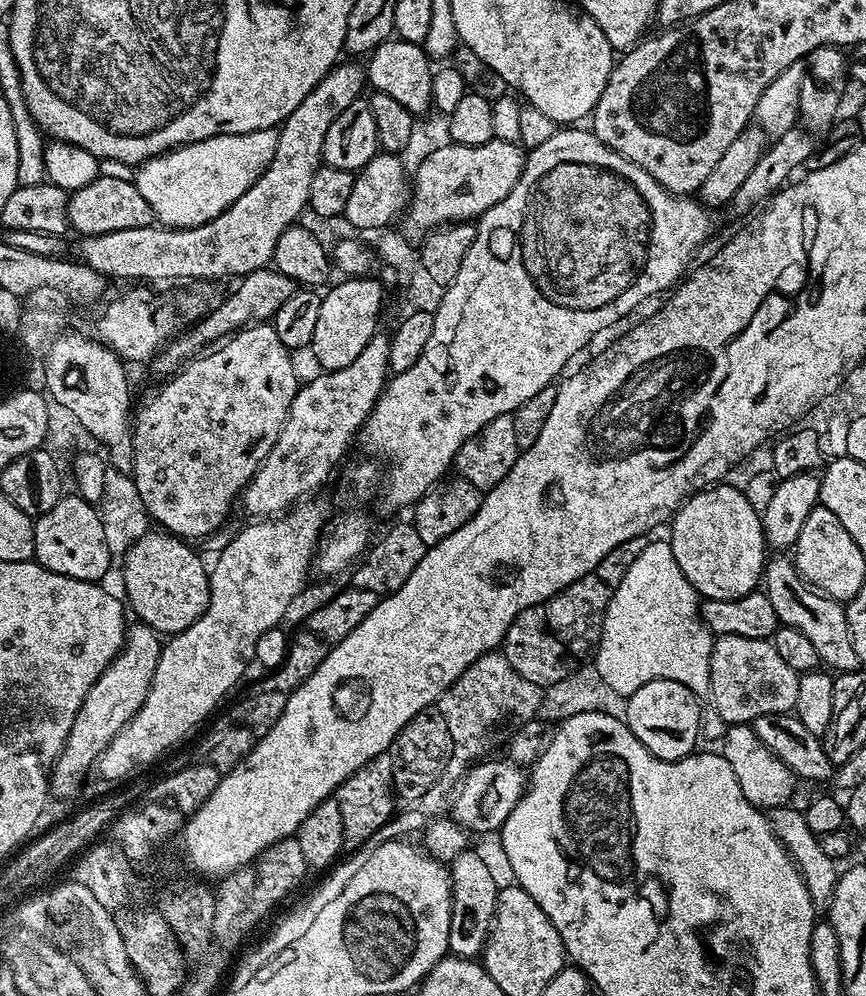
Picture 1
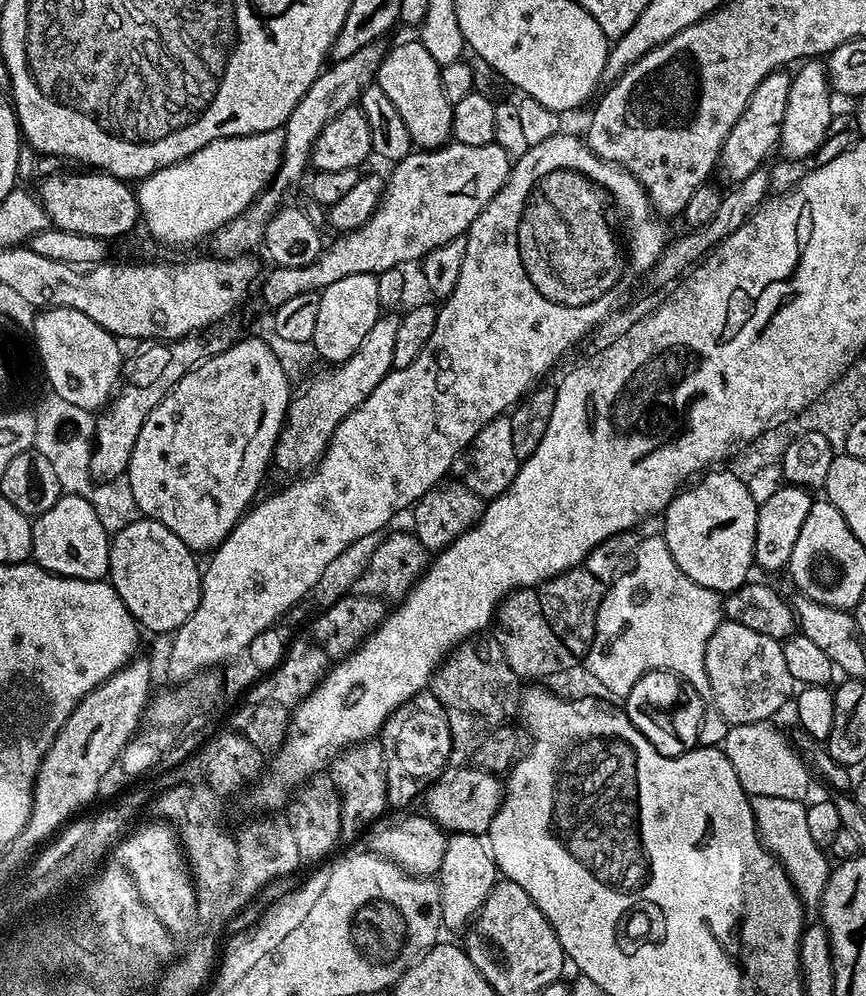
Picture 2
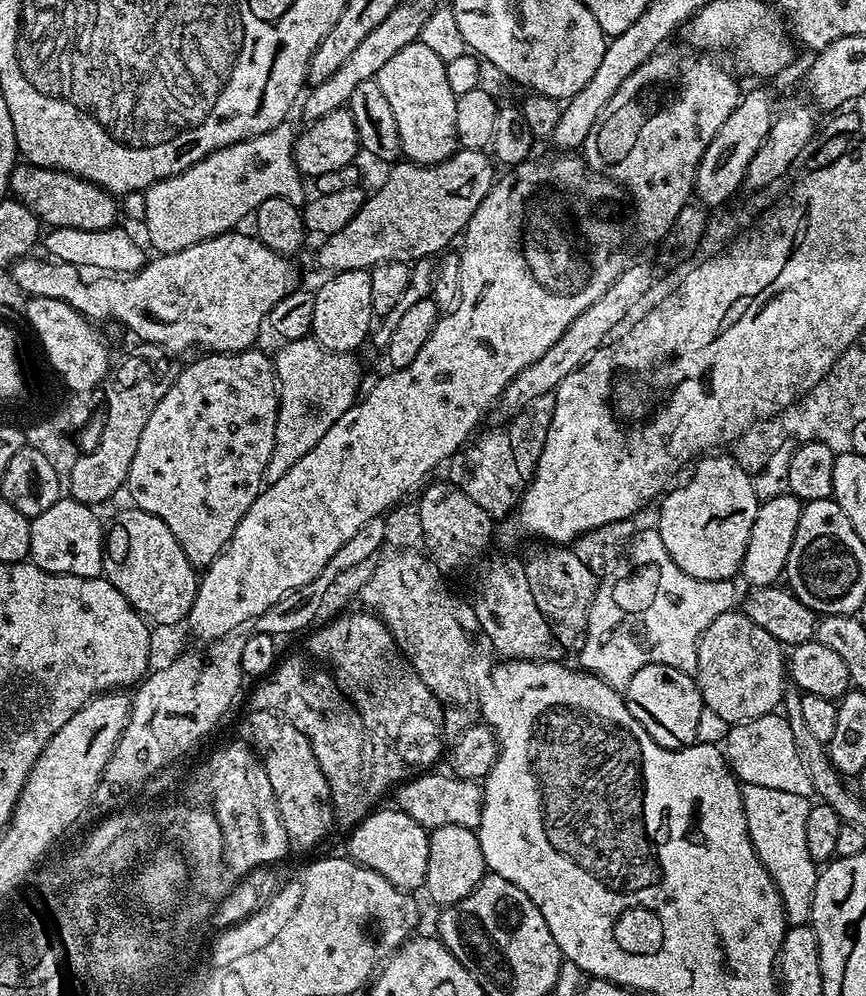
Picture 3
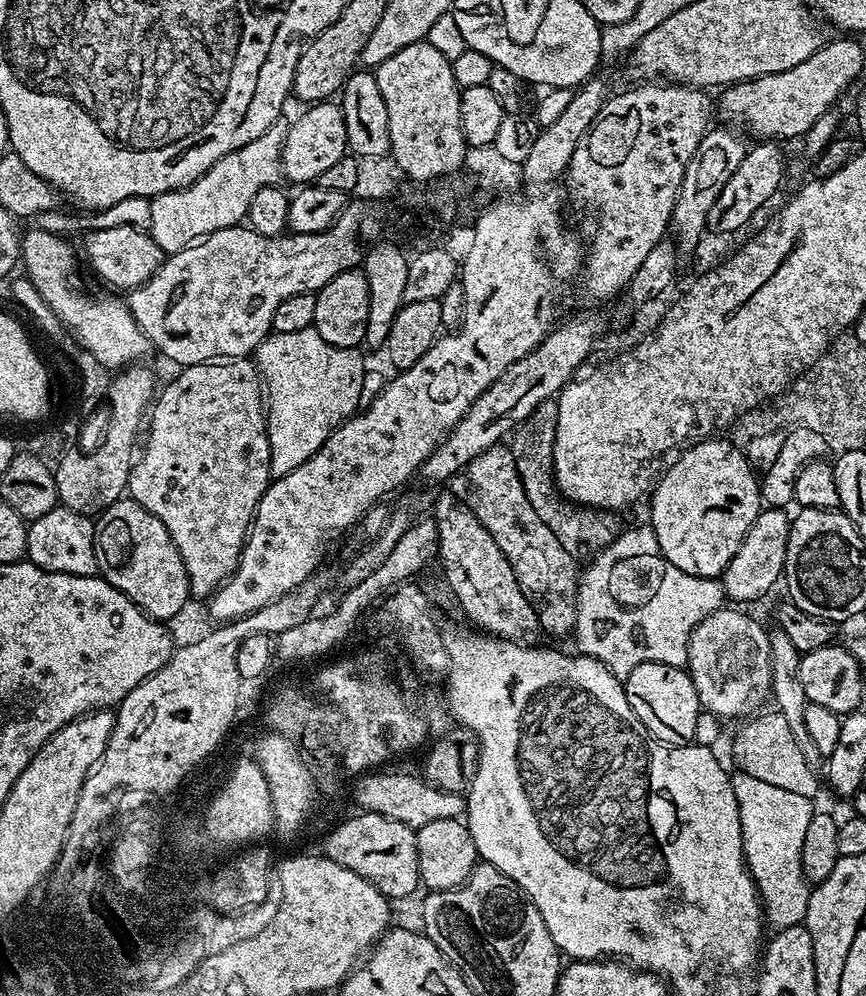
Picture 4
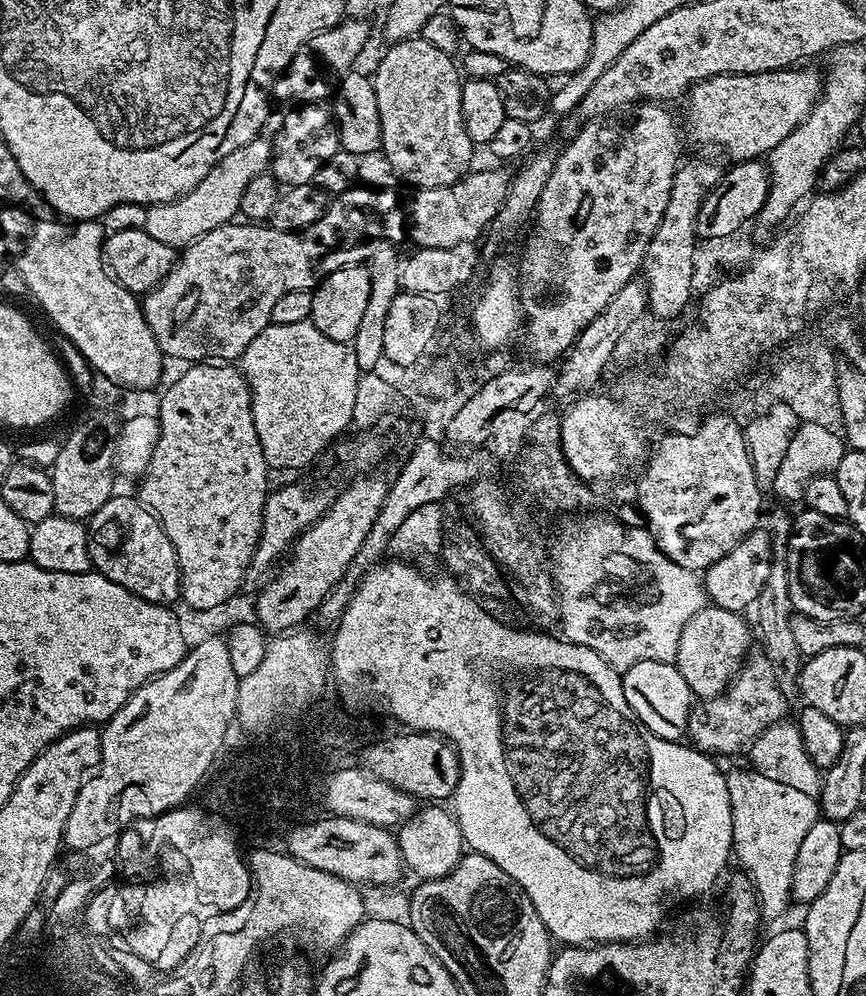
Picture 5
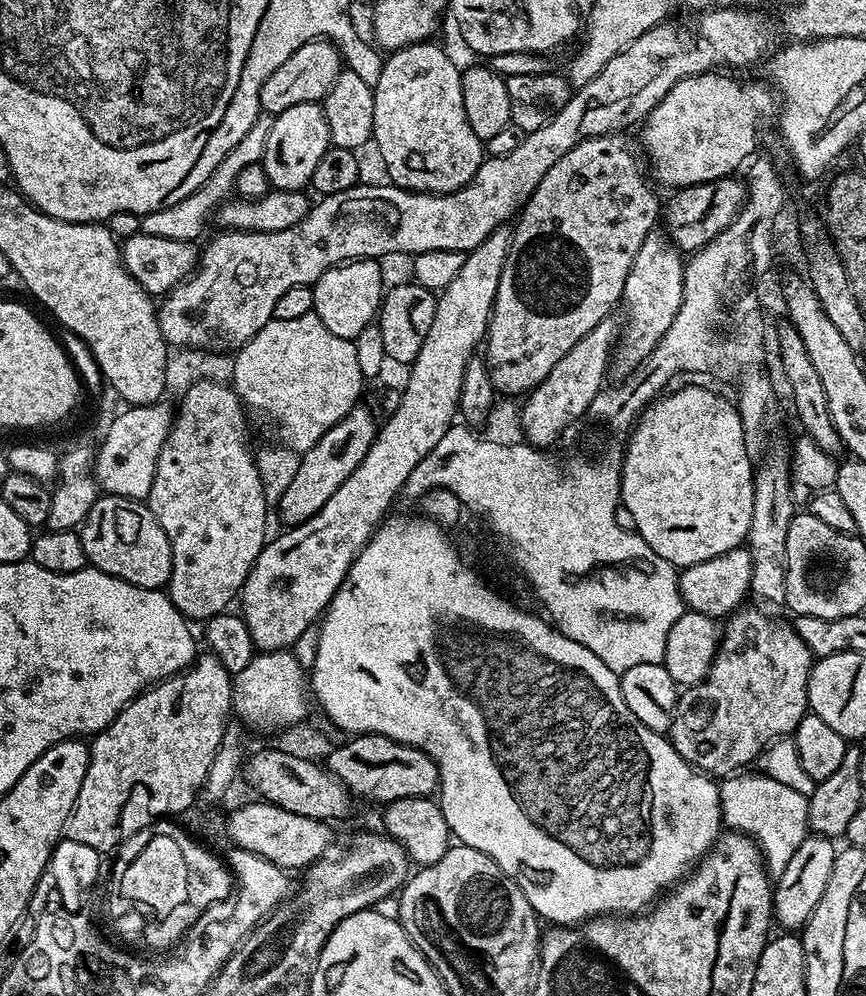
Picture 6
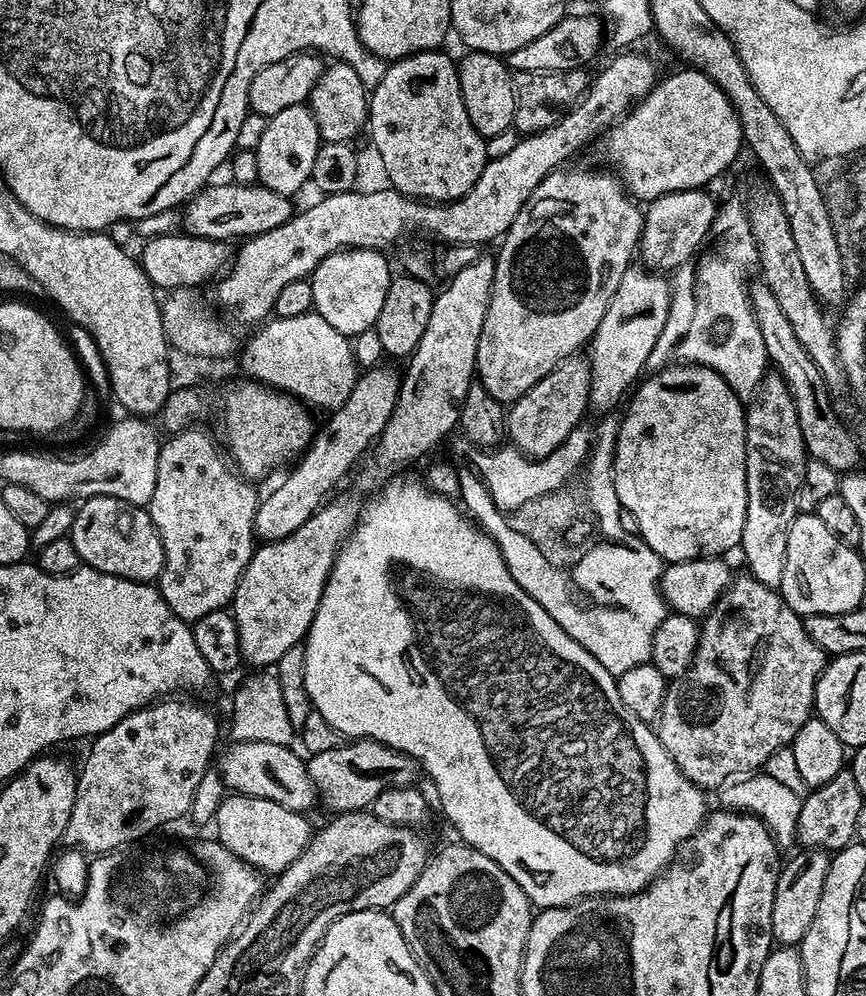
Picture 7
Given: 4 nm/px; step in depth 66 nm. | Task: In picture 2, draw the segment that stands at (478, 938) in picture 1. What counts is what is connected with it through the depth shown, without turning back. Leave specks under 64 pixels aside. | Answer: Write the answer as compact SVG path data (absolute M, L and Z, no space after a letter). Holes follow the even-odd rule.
M454 832L448 836L446 852L438 873L440 885L440 918L445 929L452 932L467 929L496 885L498 869L491 851L480 836Z

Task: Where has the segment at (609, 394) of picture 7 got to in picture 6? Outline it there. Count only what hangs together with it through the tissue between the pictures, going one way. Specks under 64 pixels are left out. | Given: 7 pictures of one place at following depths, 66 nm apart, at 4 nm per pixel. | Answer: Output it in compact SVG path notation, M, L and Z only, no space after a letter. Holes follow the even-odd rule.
M660 230L651 232L646 242L642 242L638 254L634 254L622 297L622 308L628 313L622 316L622 335L610 360L611 371L617 372L617 377L629 376L652 353L666 330L670 330L683 304L685 263L680 249Z

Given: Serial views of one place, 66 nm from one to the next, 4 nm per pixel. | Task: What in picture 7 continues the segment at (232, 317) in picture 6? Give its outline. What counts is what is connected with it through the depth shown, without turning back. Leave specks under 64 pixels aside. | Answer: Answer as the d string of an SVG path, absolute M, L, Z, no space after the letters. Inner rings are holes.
M628 50L623 54L613 55L616 57L597 76L591 77L588 89L580 97L579 103L564 112L560 120L548 129L517 139L514 150L510 150L510 154L502 154L502 158L489 160L478 178L478 182L474 182L474 186L462 198L447 202L421 202L405 196L403 192L398 192L393 187L379 191L378 194L362 194L351 190L344 193L321 195L317 204L310 205L305 212L297 211L282 226L261 236L247 237L241 243L244 245L237 252L235 249L230 267L219 277L218 283L215 285L215 287L217 286L217 302L238 323L256 326L272 312L274 302L278 298L278 290L282 290L282 286L295 280L311 277L312 271L320 267L322 258L339 252L342 248L388 250L388 247L400 235L408 236L411 232L421 232L424 236L437 236L438 239L445 240L444 244L448 246L460 244L486 246L491 240L499 241L514 222L514 218L518 218L522 206L526 206L530 194L534 194L536 187L551 172L567 165L571 161L568 159L575 152L582 151L596 135L597 139L608 129L613 128L627 112L632 111L640 101L648 97L652 87L658 83L656 64L650 57L643 56L642 53L636 51Z

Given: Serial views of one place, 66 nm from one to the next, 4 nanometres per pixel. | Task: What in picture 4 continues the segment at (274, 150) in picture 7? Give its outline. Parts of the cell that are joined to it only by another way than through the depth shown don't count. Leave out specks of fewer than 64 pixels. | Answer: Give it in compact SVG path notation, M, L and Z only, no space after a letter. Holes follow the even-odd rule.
M321 102L305 107L305 112L288 124L286 142L282 146L280 169L285 181L293 180L296 186L307 186L319 181L329 166L334 166L348 152L346 122L339 103Z

